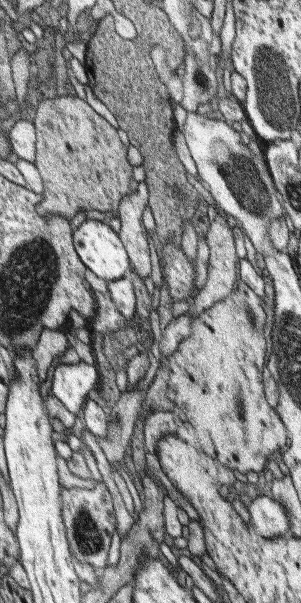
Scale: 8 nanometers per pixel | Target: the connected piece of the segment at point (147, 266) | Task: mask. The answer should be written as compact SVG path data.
M141 181L135 191L123 197L117 213L121 221L119 234L130 254L132 270L141 278L152 275L152 251L148 229L144 227L144 211L148 203L148 185Z

